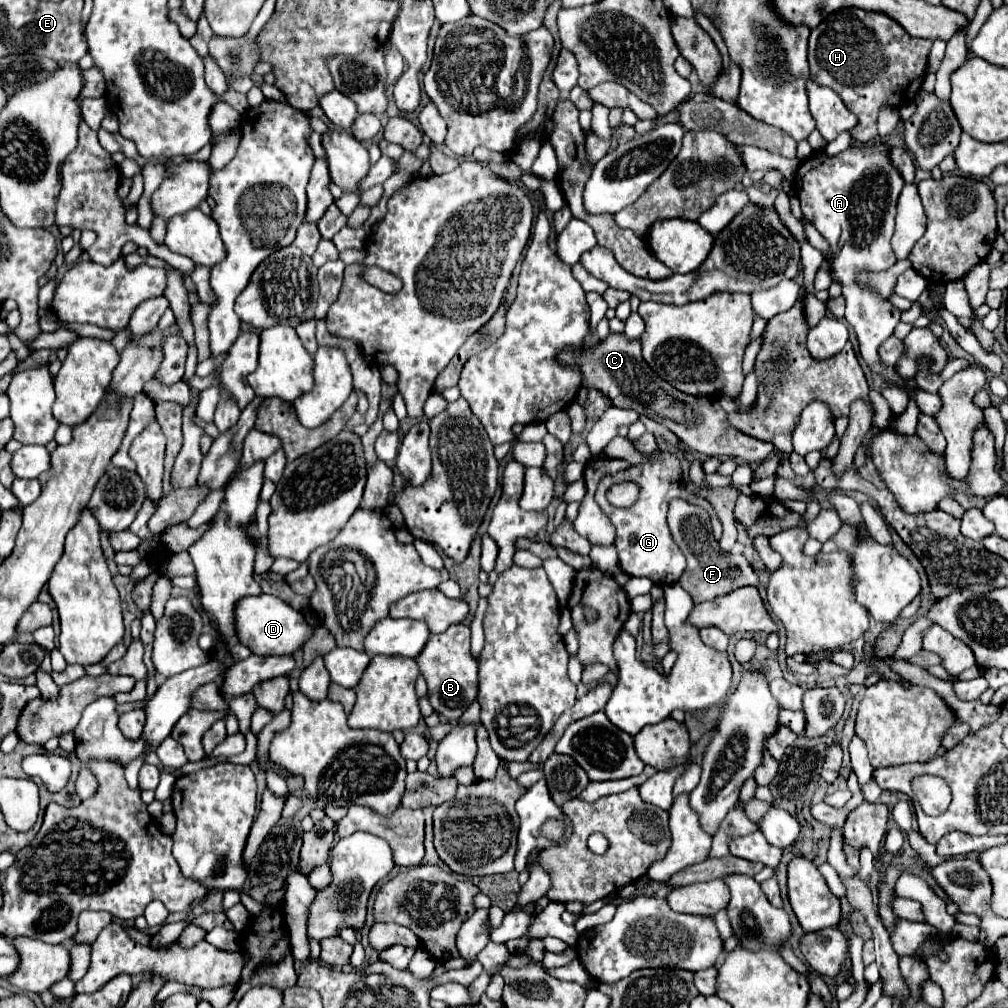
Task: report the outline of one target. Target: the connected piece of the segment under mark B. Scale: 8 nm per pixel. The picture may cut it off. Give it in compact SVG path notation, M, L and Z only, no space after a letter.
M453 624L443 634L431 636L423 652L417 656L417 664L427 680L429 702L433 710L447 720L459 720L479 692L479 664L471 654L469 624Z

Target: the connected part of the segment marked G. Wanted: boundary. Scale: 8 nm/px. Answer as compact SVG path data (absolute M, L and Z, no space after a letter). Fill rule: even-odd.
M657 450L653 454L649 454L649 460L643 464L635 464L629 466L627 470L621 470L617 474L607 474L601 478L599 488L595 492L595 500L601 506L601 510L611 518L613 526L617 528L617 538L615 538L615 548L619 552L619 564L623 568L623 572L627 572L629 576L645 576L649 580L653 580L657 586L665 586L671 582L677 582L679 576L685 570L685 556L679 550L679 546L673 542L669 526L667 526L667 508L669 508L669 500L681 496L691 500L697 506L703 506L711 520L713 520L713 534L719 540L723 526L721 520L717 518L717 512L713 510L713 506L695 494L689 494L685 490L683 484L683 468L681 462L675 454L667 452L667 450ZM621 480L633 480L641 486L641 498L637 500L637 504L633 508L615 508L607 502L605 492L611 488L611 484L621 482Z

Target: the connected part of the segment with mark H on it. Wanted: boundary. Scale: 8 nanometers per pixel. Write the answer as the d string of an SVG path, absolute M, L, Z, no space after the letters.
M843 8L827 16L809 36L809 66L811 78L817 84L833 88L845 106L859 118L859 124L851 130L853 142L867 144L877 138L877 112L883 104L891 104L893 108L903 108L913 104L917 92L921 90L923 76L927 70L927 54L931 50L931 40L909 36L899 22L889 18L883 12L867 12L861 8Z

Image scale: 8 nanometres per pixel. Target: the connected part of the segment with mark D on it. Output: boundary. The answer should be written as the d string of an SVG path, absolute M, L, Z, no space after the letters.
M247 596L239 600L235 610L237 620L237 638L243 646L247 646L253 654L259 656L283 656L283 654L295 654L303 644L311 638L313 628L307 624L305 616L285 604L277 596Z

